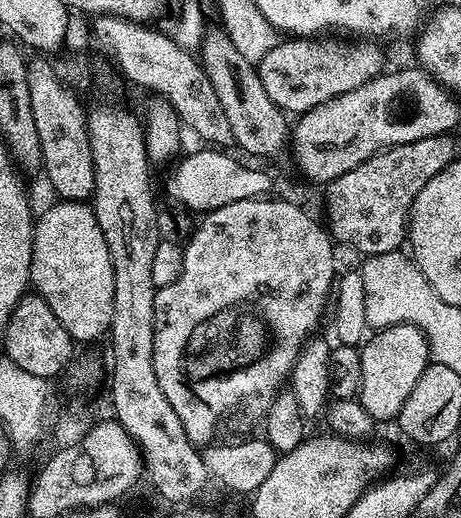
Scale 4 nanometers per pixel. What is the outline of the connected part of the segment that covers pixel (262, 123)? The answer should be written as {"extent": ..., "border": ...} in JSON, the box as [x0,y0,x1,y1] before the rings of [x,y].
{"extent":[197,27,289,156],"border":[[[222,27],[204,31],[197,48],[198,57],[217,92],[218,101],[229,118],[234,143],[251,156],[279,156],[289,148],[289,120],[281,109],[265,94],[256,65],[250,64],[233,46],[230,36]]]}

